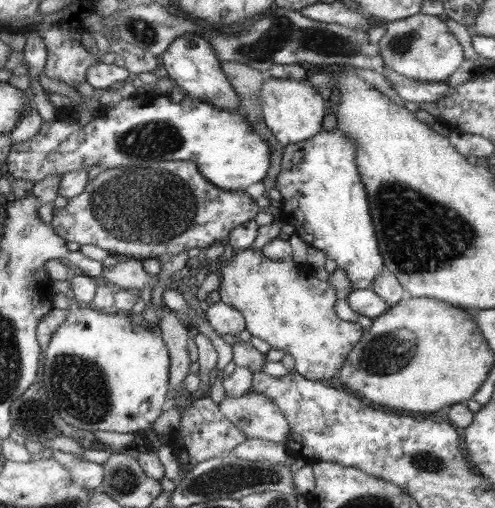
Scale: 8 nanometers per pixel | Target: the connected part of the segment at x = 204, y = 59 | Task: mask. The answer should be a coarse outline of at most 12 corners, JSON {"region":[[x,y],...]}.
{"region":[[175,38],[161,62],[181,93],[240,110],[207,38]]}

